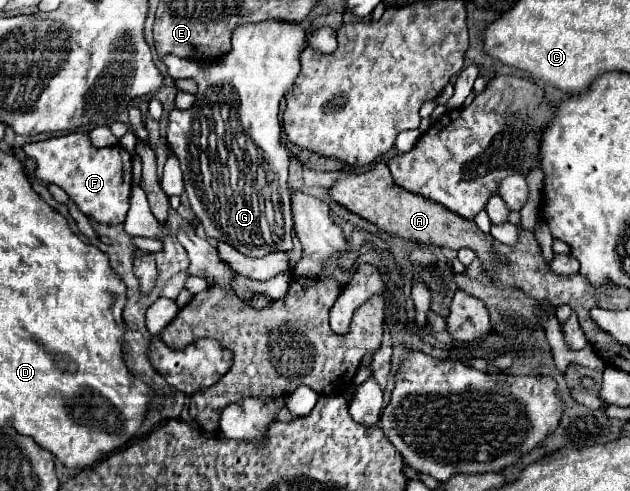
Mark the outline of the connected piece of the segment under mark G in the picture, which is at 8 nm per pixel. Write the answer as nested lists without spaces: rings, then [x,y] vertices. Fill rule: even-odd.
[[[266,20],[266,22],[260,22],[260,24],[242,24],[240,28],[236,28],[236,32],[232,32],[232,50],[228,52],[228,56],[220,58],[210,70],[202,70],[202,68],[198,68],[198,64],[194,60],[184,60],[184,58],[178,58],[178,56],[164,56],[164,60],[160,60],[166,66],[168,76],[172,76],[172,78],[194,78],[198,82],[198,92],[196,92],[194,106],[188,108],[188,110],[176,110],[174,108],[170,112],[168,136],[166,136],[166,142],[172,146],[174,154],[180,158],[188,202],[192,204],[192,208],[194,208],[194,212],[196,212],[198,220],[202,222],[208,236],[218,238],[218,240],[230,244],[232,248],[236,248],[236,250],[240,250],[248,256],[264,256],[264,254],[276,252],[276,250],[282,250],[282,252],[292,250],[292,208],[290,208],[292,202],[290,202],[290,190],[286,186],[290,156],[280,146],[278,110],[280,110],[280,100],[294,88],[294,82],[300,74],[300,52],[306,46],[306,38],[308,38],[306,24],[284,24],[282,20]]]

